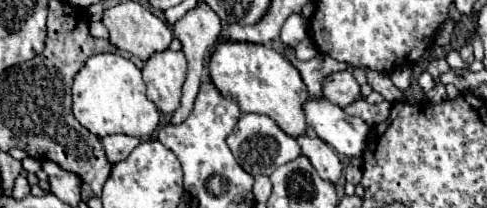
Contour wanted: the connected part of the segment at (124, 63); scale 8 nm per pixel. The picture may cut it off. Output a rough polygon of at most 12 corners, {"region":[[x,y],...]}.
{"region":[[117,53],[87,59],[73,115],[97,137],[159,125],[141,71]]}

